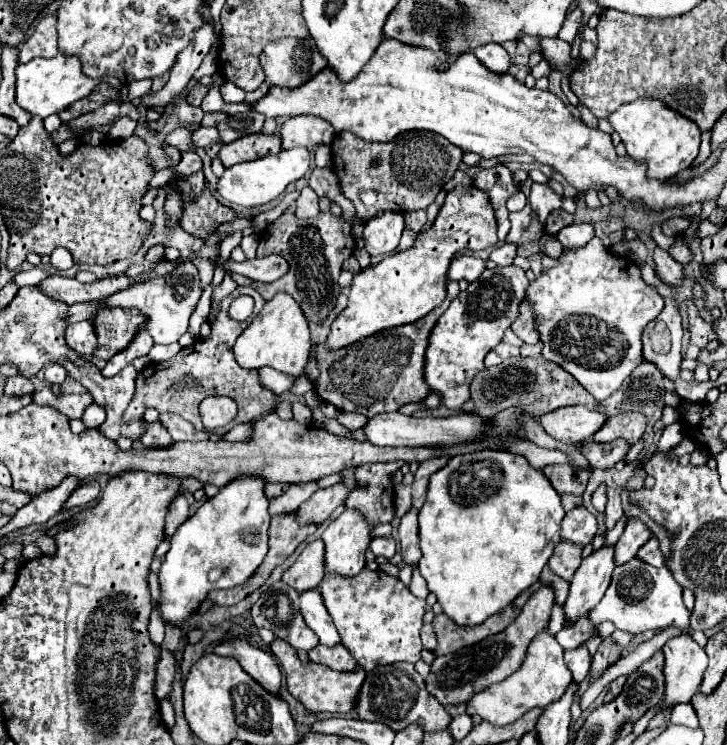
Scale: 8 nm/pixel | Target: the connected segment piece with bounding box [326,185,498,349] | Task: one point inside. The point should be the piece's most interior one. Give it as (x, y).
(402, 288)

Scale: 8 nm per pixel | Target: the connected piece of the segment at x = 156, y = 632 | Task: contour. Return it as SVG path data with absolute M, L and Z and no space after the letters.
M154 607L154 613L150 617L150 625L148 625L150 639L155 645L160 646L164 639L164 619L160 617L160 607Z

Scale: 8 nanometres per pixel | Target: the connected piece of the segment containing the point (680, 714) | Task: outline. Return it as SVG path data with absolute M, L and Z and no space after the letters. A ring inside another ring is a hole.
M684 703L684 705L676 705L676 709L672 709L672 717L670 717L672 723L678 723L678 725L686 725L686 727L698 727L698 717L696 717L696 711L692 709L692 703Z

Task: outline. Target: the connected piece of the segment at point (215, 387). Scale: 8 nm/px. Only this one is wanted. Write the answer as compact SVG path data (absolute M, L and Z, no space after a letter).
M236 287L232 293L232 297L226 297L220 301L220 309L216 313L216 317L210 321L210 337L206 339L196 339L192 345L184 347L178 355L174 355L168 361L162 363L152 363L146 369L142 369L142 373L136 377L136 391L134 397L125 410L122 419L125 422L132 423L132 421L140 421L142 413L148 407L158 409L160 413L170 411L170 413L178 413L180 417L188 419L198 431L202 429L202 417L198 413L198 405L202 399L210 397L210 395L226 395L232 397L238 405L238 415L234 419L234 425L238 423L254 423L256 419L260 419L262 415L270 413L276 403L278 403L278 395L270 389L266 389L260 383L258 371L256 369L240 369L238 361L234 359L232 347L238 339L238 335L246 329L248 321L232 321L228 317L228 307L234 301L234 297L238 295L252 295L256 301L254 307L254 315L260 313L260 309L264 307L264 299L260 297L260 293L252 287Z

